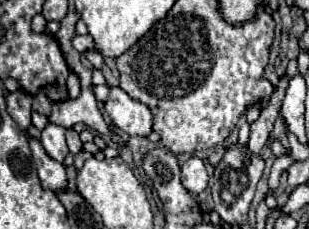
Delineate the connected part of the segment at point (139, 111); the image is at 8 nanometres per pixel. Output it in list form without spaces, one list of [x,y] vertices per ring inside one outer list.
[[[109,86],[105,112],[111,116],[113,124],[129,136],[149,136],[153,130],[153,118],[149,108],[129,98],[119,86]]]

